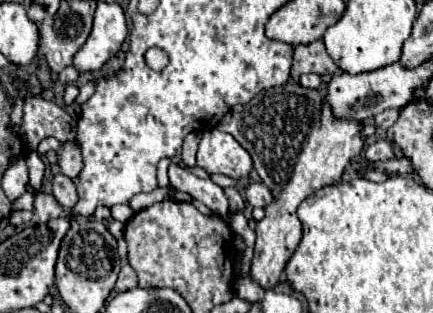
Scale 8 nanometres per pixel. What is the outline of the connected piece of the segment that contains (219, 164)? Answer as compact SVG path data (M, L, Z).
M210 128L202 134L198 146L198 166L208 174L224 174L234 180L244 180L252 172L250 154L230 136L218 128Z

